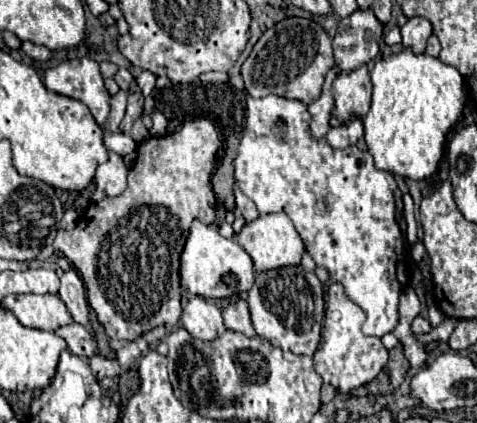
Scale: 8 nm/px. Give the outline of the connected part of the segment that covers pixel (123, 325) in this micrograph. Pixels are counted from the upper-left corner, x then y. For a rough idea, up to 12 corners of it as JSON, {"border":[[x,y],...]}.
{"border":[[201,118],[139,146],[127,190],[52,243],[109,338],[181,316],[179,254],[215,220]]}

